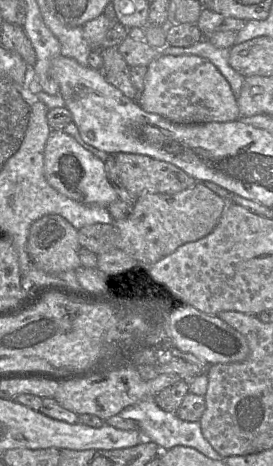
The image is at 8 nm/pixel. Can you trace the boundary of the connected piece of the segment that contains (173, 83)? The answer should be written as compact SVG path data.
M160 54L147 66L144 89L137 103L149 113L177 124L204 124L238 120L240 111L230 84L207 59L196 55Z

